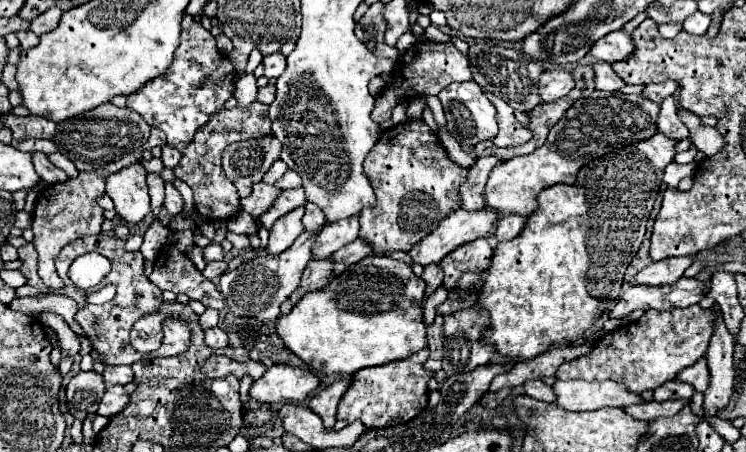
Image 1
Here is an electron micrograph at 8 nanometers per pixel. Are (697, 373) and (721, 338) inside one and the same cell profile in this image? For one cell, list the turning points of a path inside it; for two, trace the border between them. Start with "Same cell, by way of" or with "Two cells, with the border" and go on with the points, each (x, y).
Two cells, with the border (703, 393), (706, 391), (706, 388), (708, 388), (708, 386), (710, 385), (710, 371), (705, 357)

